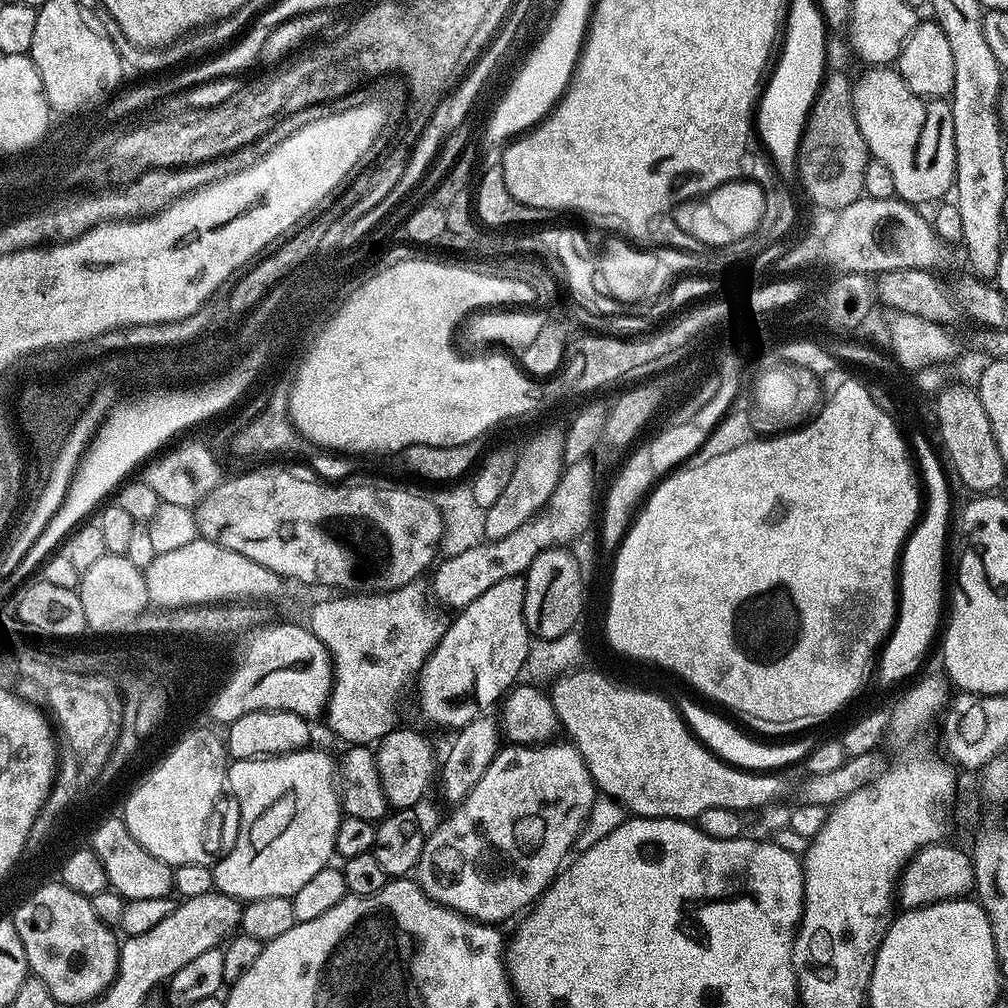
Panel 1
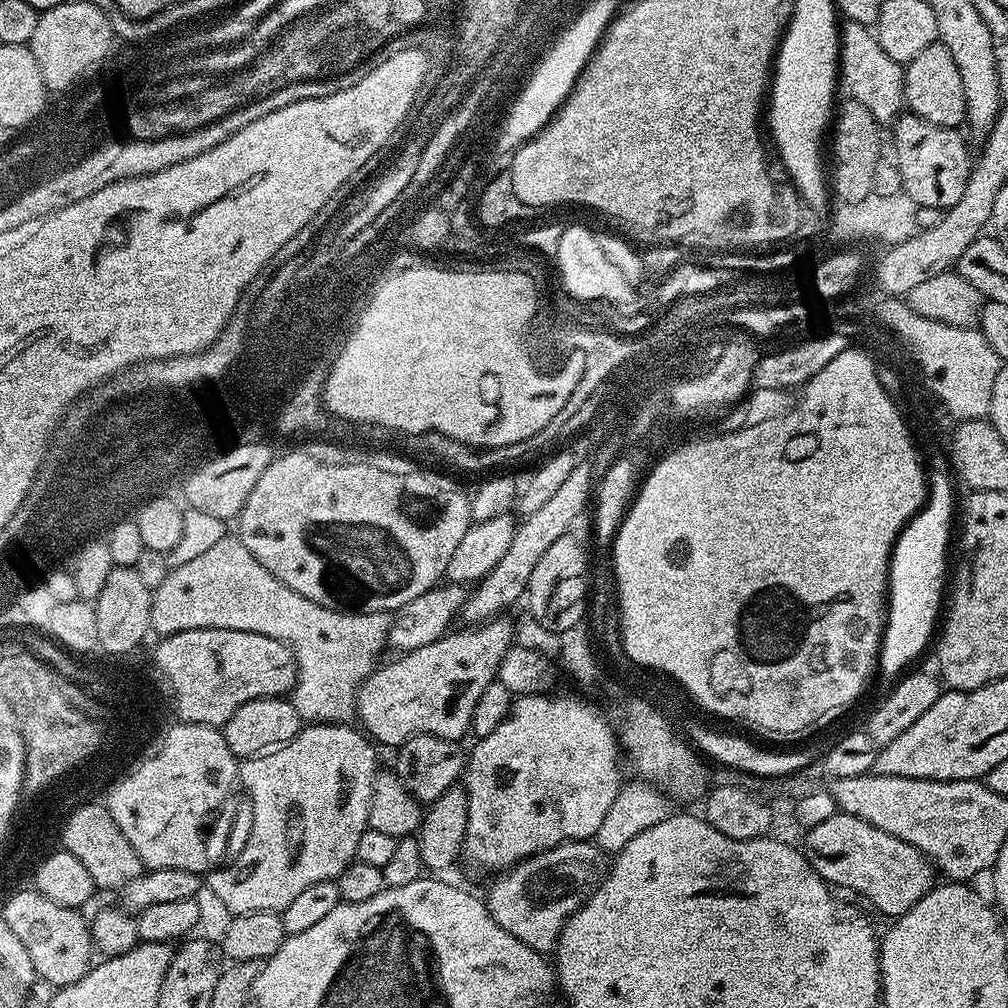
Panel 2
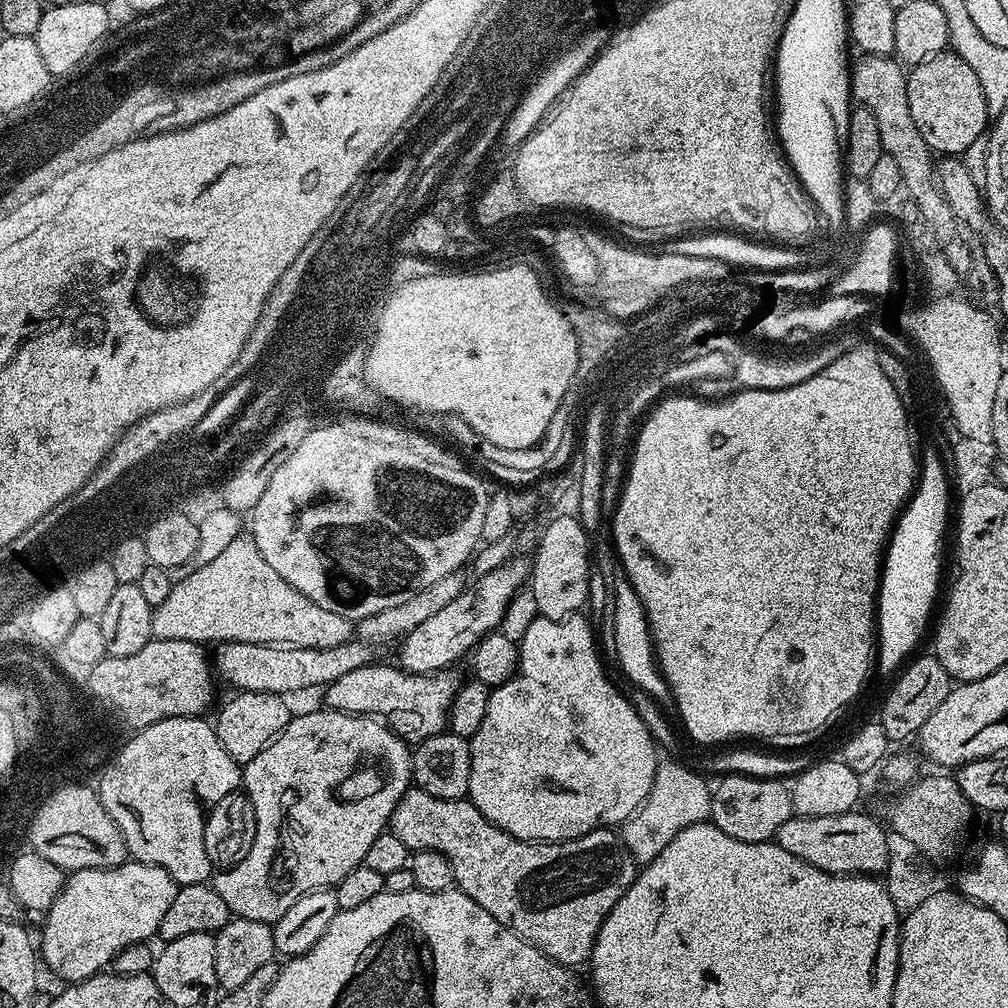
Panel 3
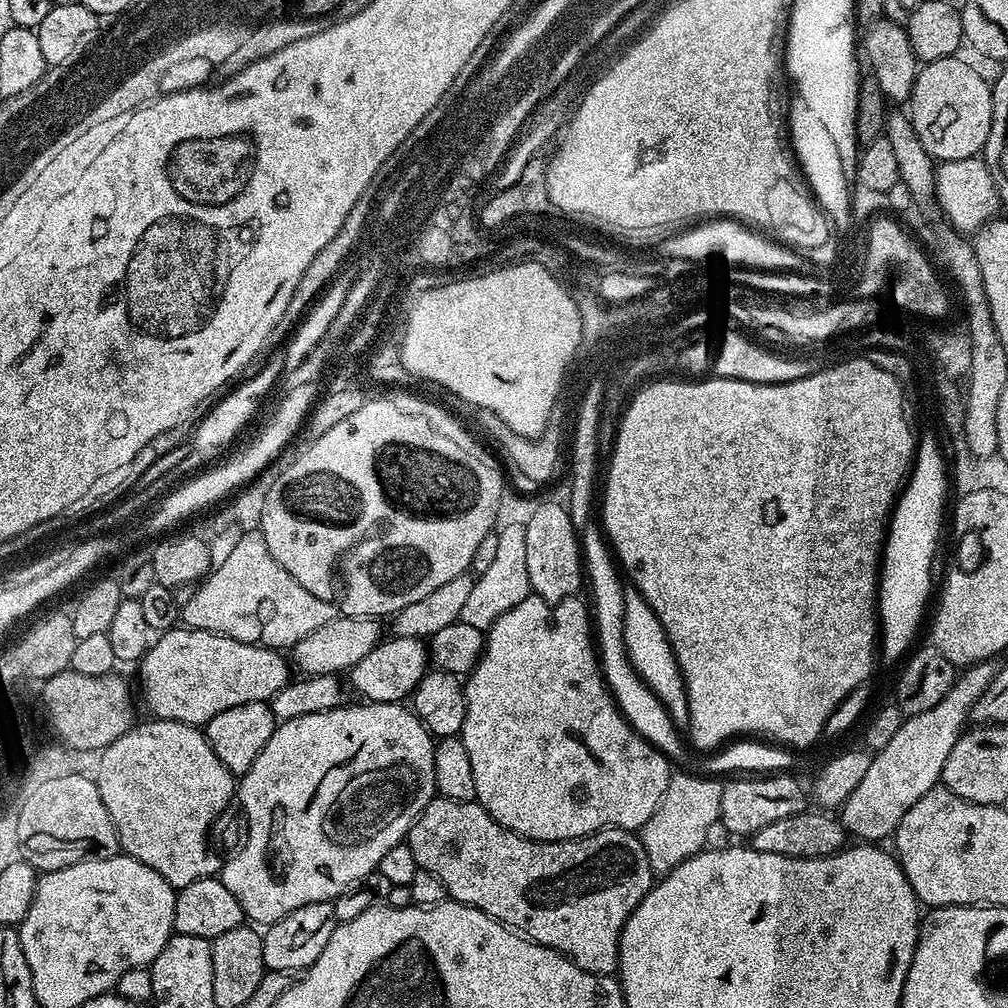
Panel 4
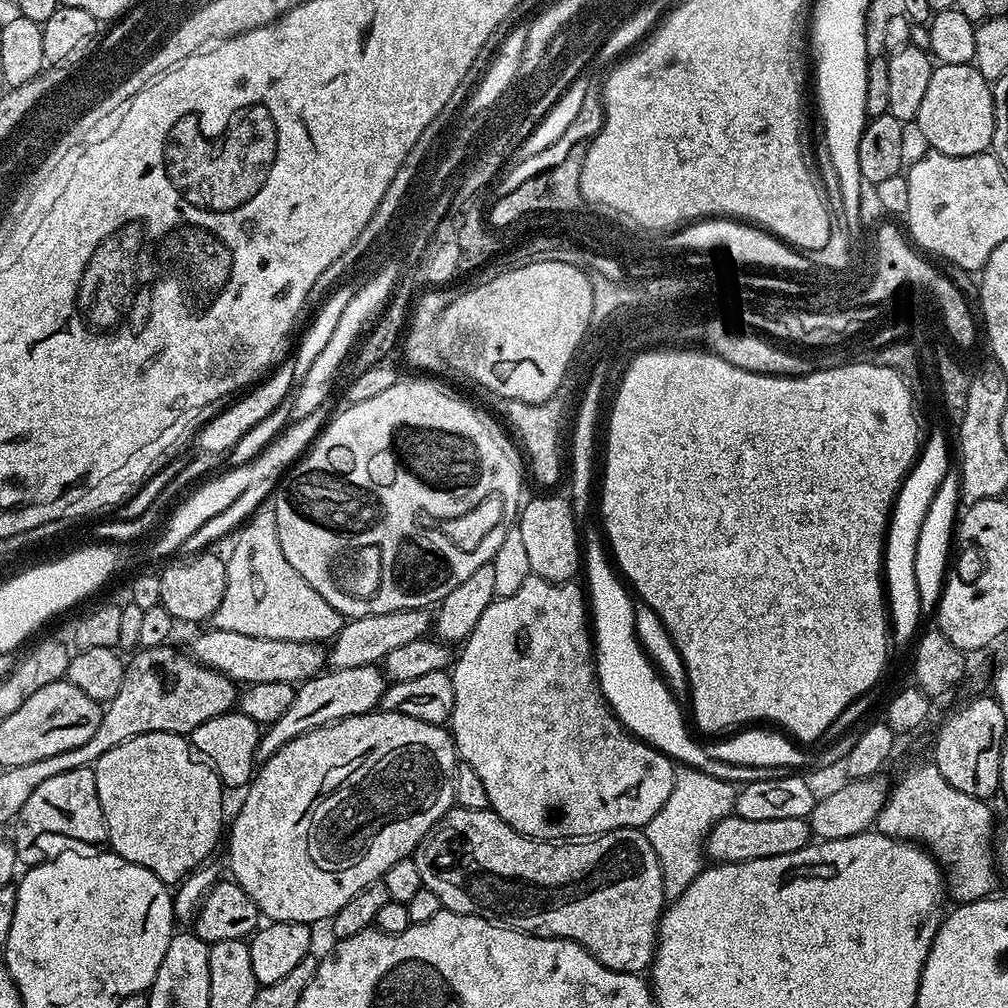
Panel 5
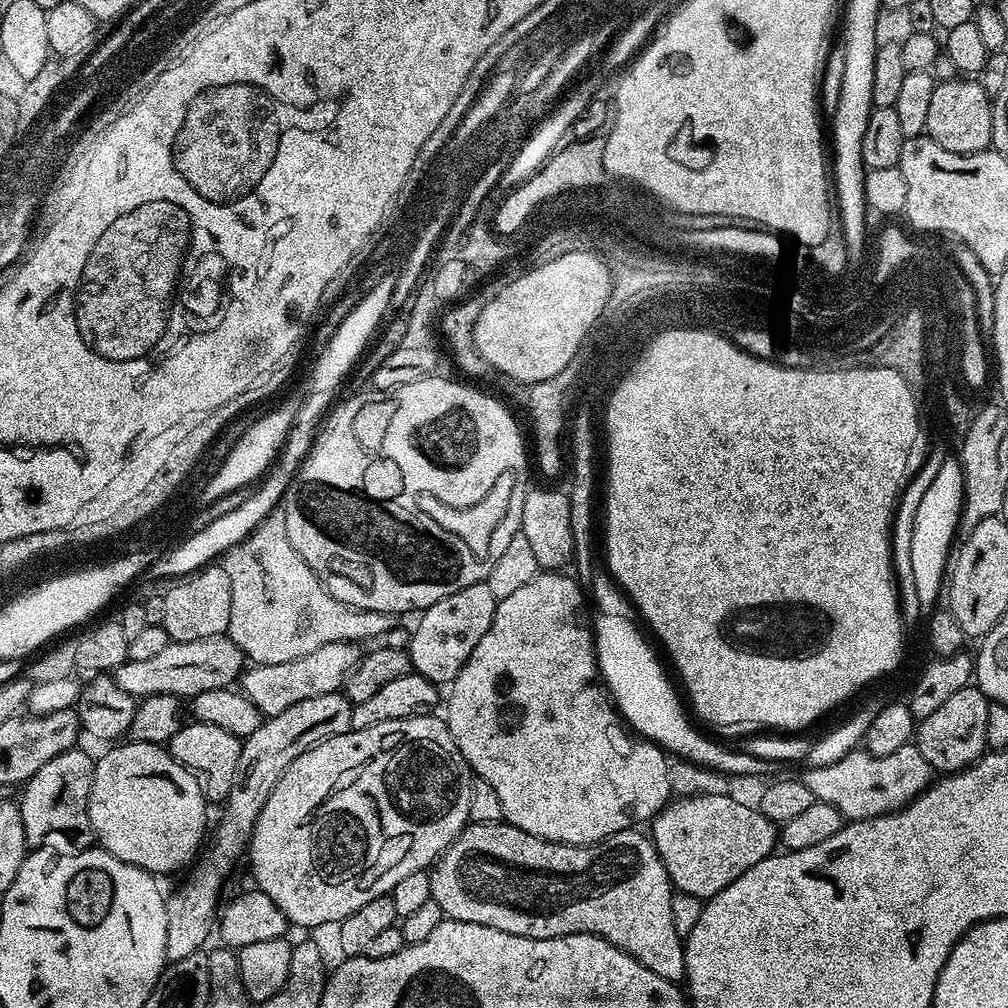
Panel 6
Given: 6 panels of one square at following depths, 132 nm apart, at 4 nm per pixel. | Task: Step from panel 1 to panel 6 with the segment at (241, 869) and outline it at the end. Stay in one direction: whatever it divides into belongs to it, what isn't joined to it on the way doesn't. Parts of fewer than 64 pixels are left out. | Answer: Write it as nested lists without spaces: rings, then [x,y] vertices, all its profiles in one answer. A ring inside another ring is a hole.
[[[436,714],[426,716],[412,716],[408,720],[387,720],[378,722],[374,726],[353,728],[346,734],[332,736],[322,740],[319,744],[306,749],[294,762],[290,762],[287,770],[280,775],[280,780],[274,790],[266,798],[262,810],[258,814],[256,824],[250,833],[246,844],[246,858],[252,863],[252,876],[256,879],[255,887],[259,891],[270,894],[274,906],[286,914],[289,925],[300,928],[320,928],[323,924],[339,925],[354,910],[366,906],[366,902],[379,896],[387,896],[406,878],[406,874],[427,869],[436,863],[440,856],[466,825],[469,823],[470,802],[472,801],[472,782],[468,764],[462,758],[458,746],[454,746],[454,738],[450,734],[447,723],[440,720]]]

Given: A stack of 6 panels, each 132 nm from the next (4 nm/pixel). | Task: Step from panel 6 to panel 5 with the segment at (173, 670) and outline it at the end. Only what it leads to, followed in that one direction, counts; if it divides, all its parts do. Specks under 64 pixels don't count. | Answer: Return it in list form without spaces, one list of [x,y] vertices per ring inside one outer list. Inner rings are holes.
[[[215,626],[209,629],[209,632],[193,638],[192,659],[244,686],[258,682],[286,682],[296,686],[312,679],[326,664],[326,648],[320,642],[282,642],[274,638],[254,638],[250,634],[238,634]]]

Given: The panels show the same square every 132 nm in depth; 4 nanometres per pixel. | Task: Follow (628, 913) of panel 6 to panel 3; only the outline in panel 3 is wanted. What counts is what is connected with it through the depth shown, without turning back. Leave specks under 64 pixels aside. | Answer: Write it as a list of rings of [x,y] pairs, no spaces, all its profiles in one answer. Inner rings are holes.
[[[415,786],[409,787],[408,792],[402,794],[398,806],[394,806],[390,830],[394,838],[406,842],[413,853],[441,852],[452,864],[455,887],[474,898],[474,902],[478,902],[478,906],[482,906],[482,910],[489,912],[495,920],[502,922],[502,926],[565,966],[577,966],[591,957],[602,922],[626,894],[638,871],[630,850],[626,850],[619,835],[608,828],[597,828],[585,836],[559,842],[519,840],[494,826],[473,806],[471,800],[434,798],[434,794],[426,794],[426,790]]]

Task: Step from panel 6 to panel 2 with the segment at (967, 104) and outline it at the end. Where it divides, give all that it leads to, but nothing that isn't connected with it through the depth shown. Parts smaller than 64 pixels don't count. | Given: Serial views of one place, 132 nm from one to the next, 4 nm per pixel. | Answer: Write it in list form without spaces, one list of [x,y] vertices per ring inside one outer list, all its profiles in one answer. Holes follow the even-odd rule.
[[[937,42],[926,46],[926,50],[922,50],[922,54],[918,54],[918,58],[904,68],[904,103],[911,115],[921,116],[934,126],[959,129],[965,123],[966,94],[962,91],[962,74],[958,74],[958,65],[954,58],[950,58],[950,50],[946,50],[944,44]]]

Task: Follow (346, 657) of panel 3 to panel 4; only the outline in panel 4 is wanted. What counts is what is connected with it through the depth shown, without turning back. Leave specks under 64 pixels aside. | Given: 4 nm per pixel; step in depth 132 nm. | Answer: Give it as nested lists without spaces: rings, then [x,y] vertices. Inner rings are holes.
[[[175,626],[167,631],[159,633],[151,641],[150,647],[145,652],[142,659],[138,661],[140,668],[140,692],[138,688],[138,696],[144,699],[146,707],[152,711],[151,715],[158,720],[173,720],[174,722],[182,722],[183,724],[195,724],[197,726],[207,726],[210,718],[214,718],[214,714],[222,714],[222,710],[230,710],[230,706],[246,706],[246,702],[268,702],[271,701],[274,694],[278,694],[278,690],[282,690],[290,683],[288,676],[289,661],[286,659],[283,651],[266,648],[262,644],[251,644],[250,642],[238,642],[229,636],[223,636],[217,632],[210,630],[198,630],[197,628],[189,628],[187,626]]]

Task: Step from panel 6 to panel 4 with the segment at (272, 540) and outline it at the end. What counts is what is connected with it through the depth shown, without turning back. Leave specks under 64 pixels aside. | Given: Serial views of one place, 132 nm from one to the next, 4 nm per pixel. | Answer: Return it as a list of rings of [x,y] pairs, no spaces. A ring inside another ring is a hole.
[[[259,530],[242,534],[238,538],[238,546],[227,556],[226,562],[215,565],[203,580],[199,581],[196,593],[182,604],[182,620],[189,628],[210,630],[223,636],[234,638],[238,642],[262,644],[266,648],[277,650],[291,649],[306,634],[318,630],[318,626],[326,626],[338,615],[336,607],[330,602],[322,602],[322,598],[314,598],[306,586],[302,586],[286,571],[270,554],[270,546],[266,546],[266,538]]]

